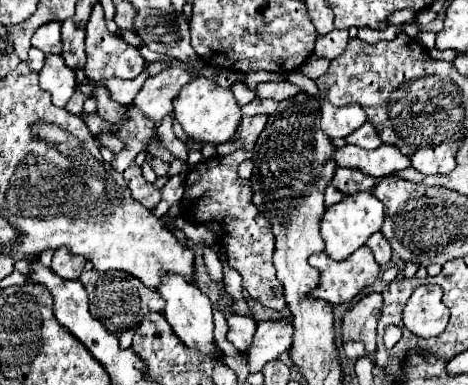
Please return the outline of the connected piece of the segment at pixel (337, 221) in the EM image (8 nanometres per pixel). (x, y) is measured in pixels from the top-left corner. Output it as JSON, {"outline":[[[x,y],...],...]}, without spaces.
{"outline":[[[356,193],[356,195],[346,195],[338,205],[332,205],[326,209],[320,229],[322,237],[326,241],[324,253],[332,257],[334,261],[344,261],[350,257],[356,249],[366,245],[368,237],[372,233],[378,233],[384,223],[384,205],[378,201],[372,193]]]}

